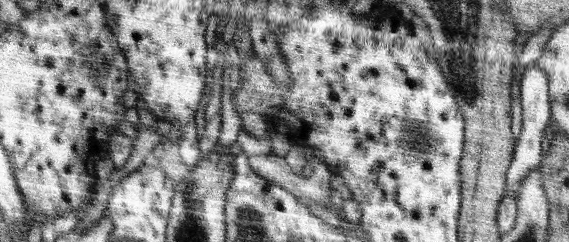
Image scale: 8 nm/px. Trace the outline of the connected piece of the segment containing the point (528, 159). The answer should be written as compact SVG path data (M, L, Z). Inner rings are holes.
M536 61L529 63L520 78L520 98L522 106L522 124L521 135L519 136L518 146L515 146L514 163L510 167L510 173L507 174L507 192L513 194L517 200L519 194L519 185L521 179L531 170L540 166L543 158L543 131L548 124L552 122L550 116L550 100L548 97L548 78L547 75L537 66Z

